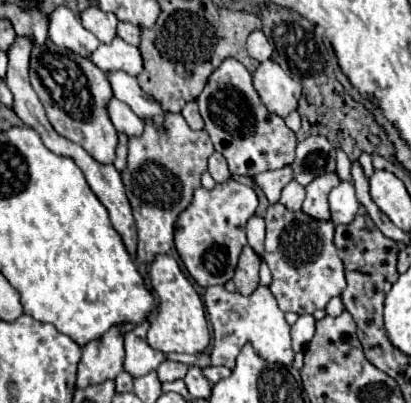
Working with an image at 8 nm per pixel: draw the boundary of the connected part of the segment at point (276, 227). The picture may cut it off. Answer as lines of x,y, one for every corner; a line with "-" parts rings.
279,203
269,205
265,223
267,239
263,259
271,269
273,283
269,285
269,289
275,295
281,311
293,311
297,315
303,315
325,309
329,299
341,295
345,289
343,263
333,243
333,223
311,219
301,211
291,213

